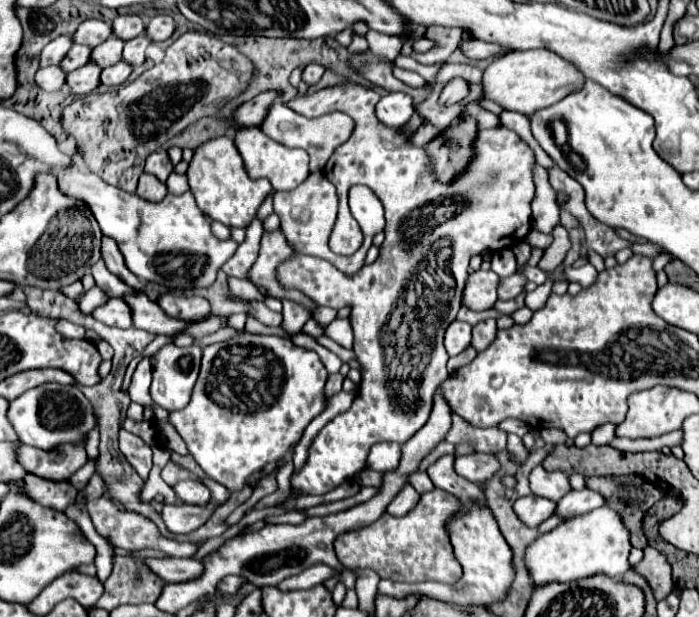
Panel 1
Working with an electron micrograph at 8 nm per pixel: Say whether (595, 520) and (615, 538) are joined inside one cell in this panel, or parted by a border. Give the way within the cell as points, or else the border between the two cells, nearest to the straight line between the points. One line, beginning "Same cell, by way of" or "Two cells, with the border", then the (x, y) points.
Same cell, by way of (608, 527)

